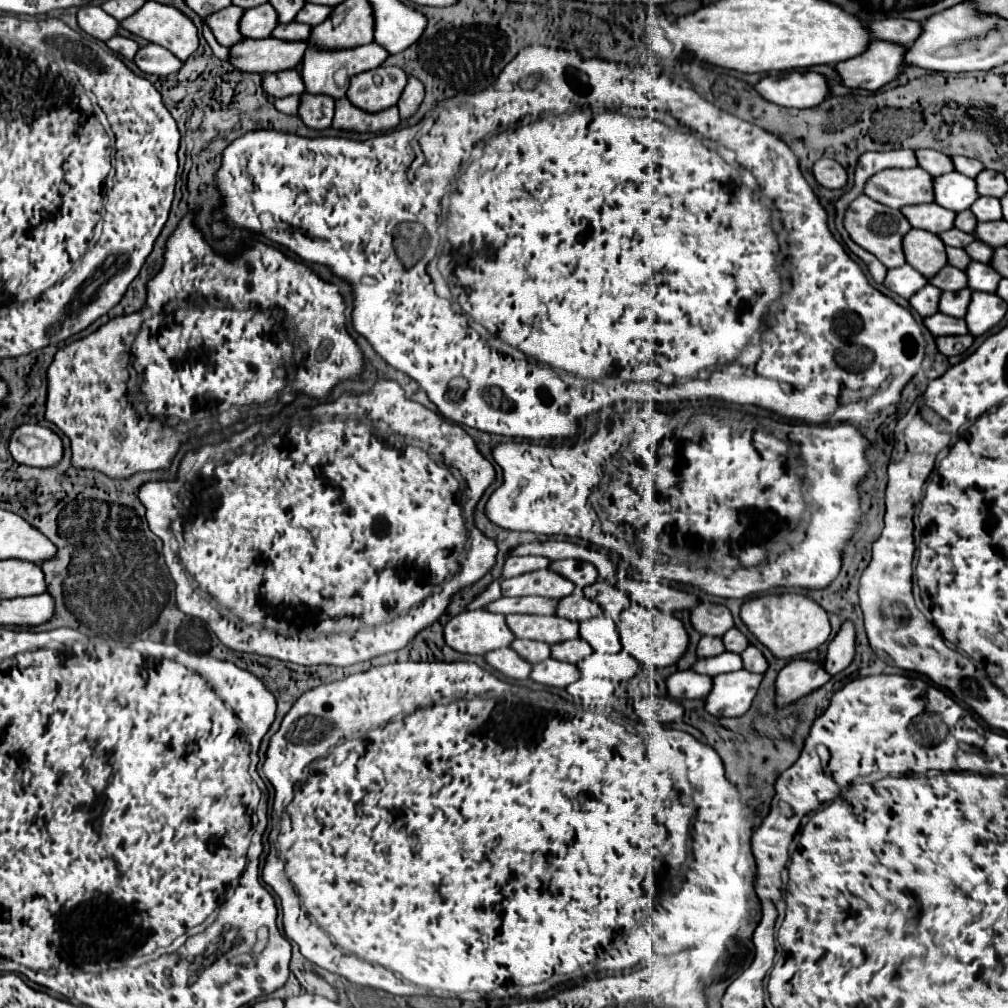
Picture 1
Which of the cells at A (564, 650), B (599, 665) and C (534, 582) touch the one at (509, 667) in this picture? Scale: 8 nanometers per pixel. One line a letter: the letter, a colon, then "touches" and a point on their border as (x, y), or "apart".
A: apart
B: apart
C: apart

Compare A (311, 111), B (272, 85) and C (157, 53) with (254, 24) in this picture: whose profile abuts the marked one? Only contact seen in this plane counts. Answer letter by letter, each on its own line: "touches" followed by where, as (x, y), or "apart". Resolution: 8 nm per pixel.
A: apart
B: apart
C: apart

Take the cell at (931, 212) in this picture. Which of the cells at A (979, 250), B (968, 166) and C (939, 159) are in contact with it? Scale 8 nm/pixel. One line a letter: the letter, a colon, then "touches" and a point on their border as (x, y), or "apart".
A: apart
B: apart
C: apart

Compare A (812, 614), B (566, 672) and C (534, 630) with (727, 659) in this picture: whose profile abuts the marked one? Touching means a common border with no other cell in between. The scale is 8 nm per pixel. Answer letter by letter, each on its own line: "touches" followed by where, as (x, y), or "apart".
A: apart
B: apart
C: apart

